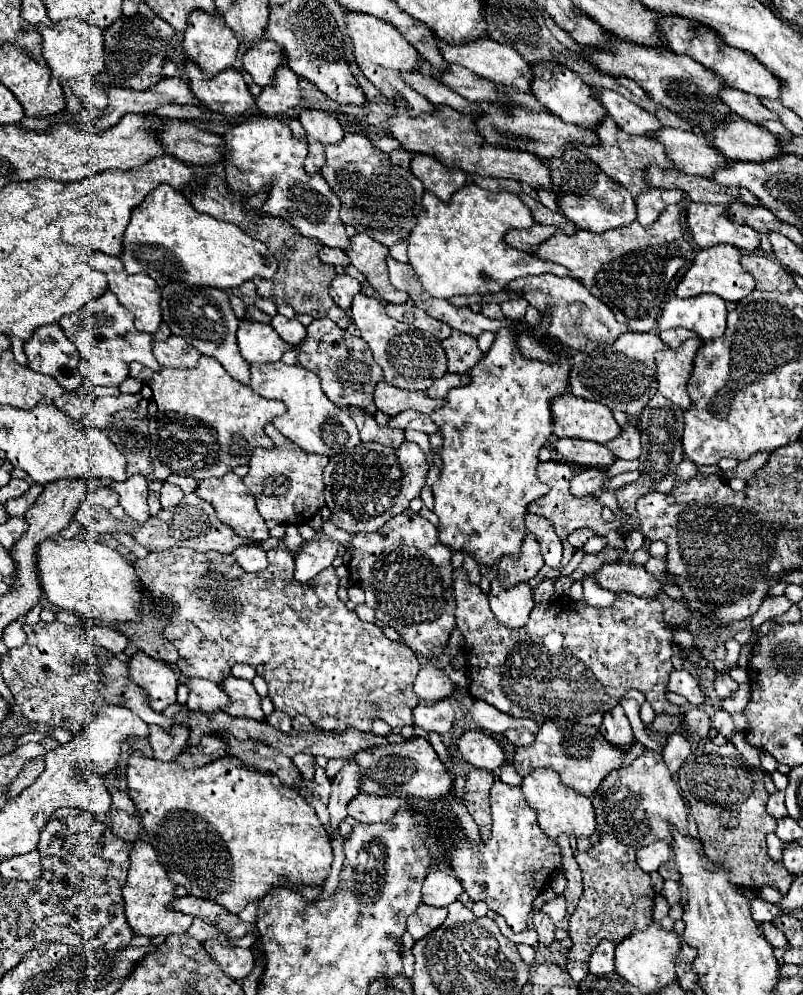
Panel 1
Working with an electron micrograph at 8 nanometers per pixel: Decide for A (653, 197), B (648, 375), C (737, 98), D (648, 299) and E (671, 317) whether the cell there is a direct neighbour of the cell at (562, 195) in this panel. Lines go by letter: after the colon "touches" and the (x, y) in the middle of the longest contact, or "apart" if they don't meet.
A: touches (635, 208)
B: apart
C: apart
D: touches (606, 230)
E: apart

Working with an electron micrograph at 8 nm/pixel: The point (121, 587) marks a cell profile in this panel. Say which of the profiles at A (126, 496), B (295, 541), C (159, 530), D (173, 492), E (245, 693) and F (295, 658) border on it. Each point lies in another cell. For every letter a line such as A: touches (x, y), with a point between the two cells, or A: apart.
A: apart
B: apart
C: apart
D: apart
E: apart
F: touches (137, 575)

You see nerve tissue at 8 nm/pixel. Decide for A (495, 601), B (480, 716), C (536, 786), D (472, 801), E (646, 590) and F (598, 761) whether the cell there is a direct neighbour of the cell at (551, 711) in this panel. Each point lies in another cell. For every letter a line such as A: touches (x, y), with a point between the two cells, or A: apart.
A: touches (503, 622)
B: touches (505, 712)
C: apart
D: apart
E: touches (636, 595)
F: touches (569, 724)

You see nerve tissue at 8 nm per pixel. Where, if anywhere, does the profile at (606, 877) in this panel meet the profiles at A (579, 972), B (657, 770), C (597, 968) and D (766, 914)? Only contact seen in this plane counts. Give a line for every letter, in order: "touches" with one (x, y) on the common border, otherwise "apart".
A: touches (576, 960)
B: touches (619, 840)
C: touches (598, 944)
D: apart

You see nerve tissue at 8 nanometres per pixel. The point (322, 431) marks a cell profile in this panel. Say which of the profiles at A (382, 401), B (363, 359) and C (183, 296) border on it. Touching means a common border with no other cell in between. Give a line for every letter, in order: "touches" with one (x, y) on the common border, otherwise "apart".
A: apart
B: touches (321, 386)
C: touches (249, 374)

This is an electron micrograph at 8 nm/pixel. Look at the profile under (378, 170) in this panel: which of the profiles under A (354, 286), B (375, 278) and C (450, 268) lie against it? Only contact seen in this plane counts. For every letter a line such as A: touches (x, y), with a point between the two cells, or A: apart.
A: apart
B: touches (373, 238)
C: touches (418, 215)

